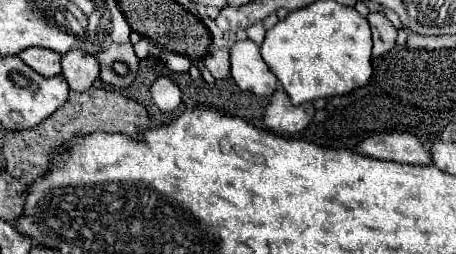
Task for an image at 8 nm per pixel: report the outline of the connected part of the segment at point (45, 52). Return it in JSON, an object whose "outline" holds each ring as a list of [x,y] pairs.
{"outline":[[[27,47],[19,53],[19,59],[27,63],[37,73],[43,73],[45,77],[55,77],[61,73],[61,55],[51,49],[39,49],[39,47]]]}

